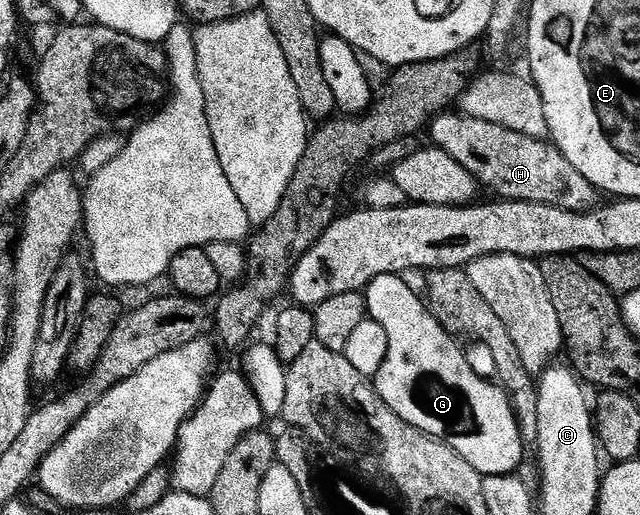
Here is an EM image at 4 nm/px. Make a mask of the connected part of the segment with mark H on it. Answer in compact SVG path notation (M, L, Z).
M451 109L440 113L430 120L430 142L441 148L457 165L465 165L484 188L492 187L496 196L504 200L525 201L553 205L563 211L590 211L596 206L597 192L595 186L555 148L547 139L525 137L525 133L513 133L493 121L477 121L458 110Z

